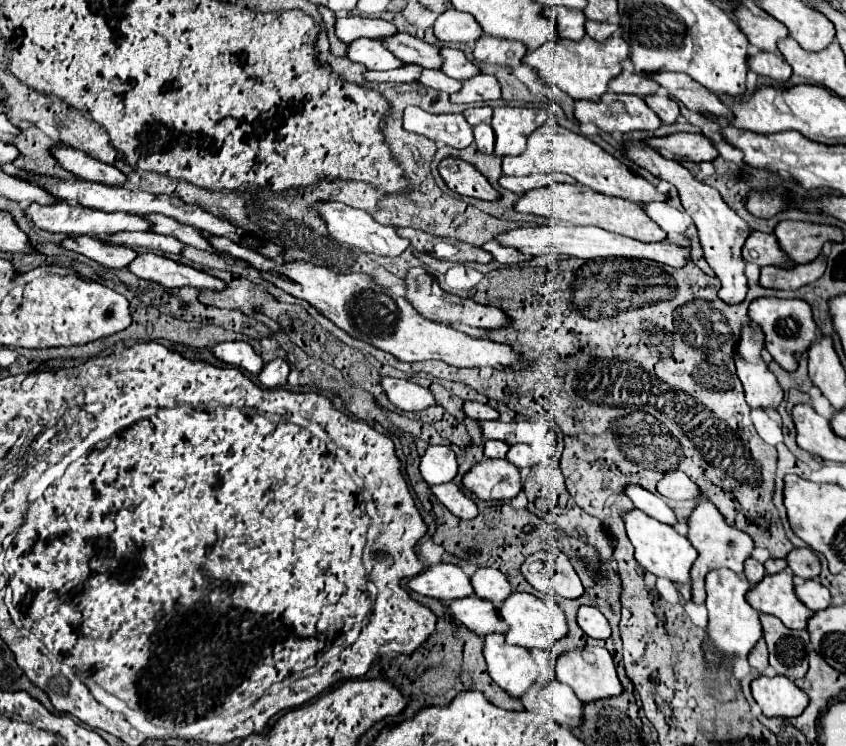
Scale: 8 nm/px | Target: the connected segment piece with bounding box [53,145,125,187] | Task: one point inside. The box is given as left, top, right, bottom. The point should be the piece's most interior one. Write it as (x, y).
(77, 162)

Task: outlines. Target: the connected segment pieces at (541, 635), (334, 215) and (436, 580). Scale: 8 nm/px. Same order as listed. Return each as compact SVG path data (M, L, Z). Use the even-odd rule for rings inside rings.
M513 591L509 593L507 599L501 601L499 605L499 613L503 617L503 621L509 625L505 639L511 645L521 645L525 649L551 649L551 645L555 641L559 641L561 637L567 635L567 621L563 615L563 609L559 607L559 619L549 619L549 607L545 605L543 599L531 595L531 593L521 593L521 591Z
M315 201L311 205L311 211L315 211L325 221L329 235L335 241L339 241L339 243L347 243L347 245L359 247L359 249L363 249L367 253L389 255L389 257L395 257L395 255L403 253L405 249L409 249L409 241L407 239L401 239L395 233L395 227L387 227L387 225L377 223L367 211L353 209L353 207L345 205L345 203L337 203L337 201Z
M435 563L415 577L409 577L407 587L441 601L453 601L473 593L469 577L453 563Z

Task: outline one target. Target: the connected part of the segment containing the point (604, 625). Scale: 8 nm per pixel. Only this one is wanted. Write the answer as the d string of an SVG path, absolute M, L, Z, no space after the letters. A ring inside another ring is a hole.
M581 605L577 609L577 623L593 639L607 639L611 635L611 627L605 615L591 605Z

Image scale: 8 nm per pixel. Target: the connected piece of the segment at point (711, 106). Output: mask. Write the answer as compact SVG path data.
M653 73L651 79L655 79L671 97L679 99L689 111L727 119L733 115L731 109L725 103L721 103L717 95L701 87L685 73Z

